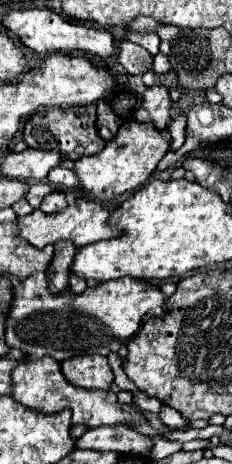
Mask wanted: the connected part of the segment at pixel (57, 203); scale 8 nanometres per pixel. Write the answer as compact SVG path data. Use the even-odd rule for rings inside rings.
M54 191L42 199L40 209L44 209L46 213L56 213L56 211L62 211L66 205L68 205L66 195L62 191Z

